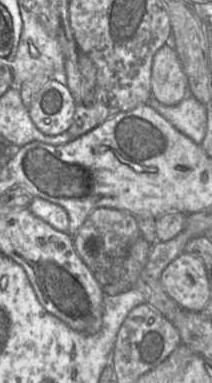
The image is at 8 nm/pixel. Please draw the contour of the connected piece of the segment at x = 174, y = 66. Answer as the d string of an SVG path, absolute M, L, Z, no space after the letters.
M165 44L155 54L151 73L152 97L166 106L179 104L189 94L179 56Z

